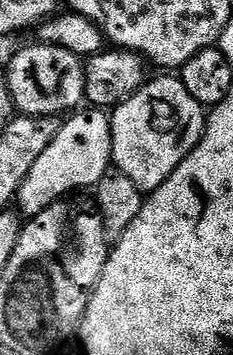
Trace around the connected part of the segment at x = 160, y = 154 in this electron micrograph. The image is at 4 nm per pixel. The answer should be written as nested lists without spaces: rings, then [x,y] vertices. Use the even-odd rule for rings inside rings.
[[[157,76],[146,81],[142,89],[135,91],[135,95],[131,95],[111,113],[113,122],[112,164],[119,171],[123,171],[123,175],[127,175],[127,179],[131,179],[131,183],[135,183],[135,187],[139,187],[141,192],[146,195],[158,189],[172,175],[175,167],[179,167],[179,163],[183,163],[183,159],[187,159],[187,155],[205,134],[207,120],[206,106],[191,99],[191,91],[187,91],[187,87],[183,87],[180,76]]]

